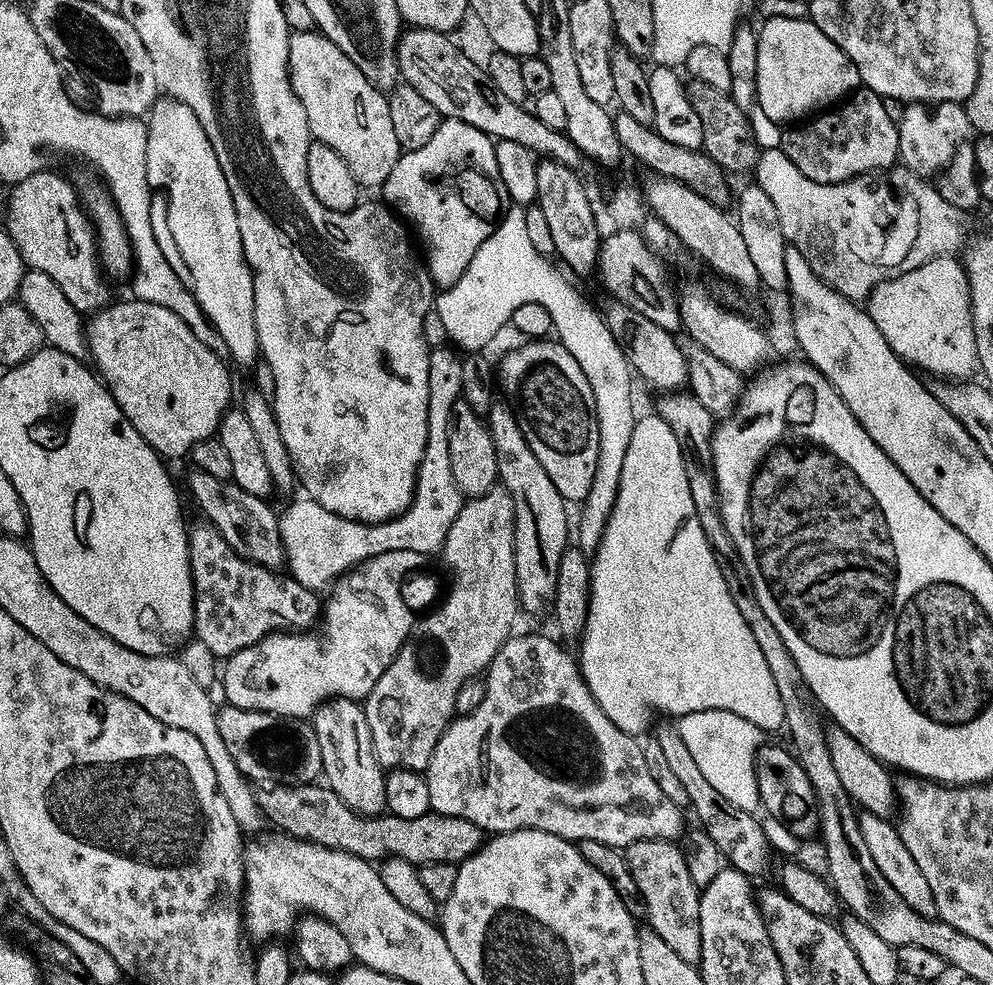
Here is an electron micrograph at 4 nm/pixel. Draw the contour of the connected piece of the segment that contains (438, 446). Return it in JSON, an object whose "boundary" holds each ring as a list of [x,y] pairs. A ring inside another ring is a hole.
{"boundary":[[[446,346],[435,347],[430,353],[429,397],[427,399],[427,442],[416,473],[416,488],[411,506],[400,516],[378,524],[362,524],[326,510],[324,506],[301,497],[279,517],[287,569],[302,586],[318,592],[340,574],[391,550],[412,550],[430,556],[443,547],[446,534],[458,516],[464,497],[454,482],[450,465],[449,429],[453,406],[463,393],[461,357]]]}

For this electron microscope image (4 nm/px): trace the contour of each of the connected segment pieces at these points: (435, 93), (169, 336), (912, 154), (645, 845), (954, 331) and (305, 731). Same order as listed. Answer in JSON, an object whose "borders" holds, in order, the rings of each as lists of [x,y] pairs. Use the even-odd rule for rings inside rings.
{"borders":[[[[409,27],[401,31],[400,39],[396,42],[396,53],[400,80],[418,90],[441,117],[466,122],[474,126],[474,130],[482,130],[497,141],[513,139],[539,157],[554,159],[567,168],[581,167],[582,157],[574,142],[570,142],[565,133],[550,130],[550,126],[538,122],[538,118],[533,116],[531,111],[510,102],[510,98],[506,98],[506,94],[502,94],[502,90],[494,86],[487,71],[470,62],[470,59],[450,42],[448,34],[429,28]]],[[[135,298],[128,300],[115,301],[87,319],[85,336],[89,357],[94,358],[97,373],[143,440],[165,459],[187,457],[195,444],[217,435],[220,420],[233,403],[229,365],[224,365],[216,357],[217,349],[207,348],[191,326],[168,307]]],[[[963,103],[905,104],[898,122],[899,163],[921,178],[935,177],[947,169],[960,145],[969,139],[968,132],[972,131],[968,109]]],[[[639,840],[622,855],[646,906],[646,924],[686,963],[700,963],[700,894],[687,870],[681,845],[672,840]]],[[[955,255],[935,256],[922,266],[910,270],[901,276],[882,282],[866,301],[866,310],[882,330],[882,338],[896,352],[901,360],[917,369],[925,368],[933,377],[947,378],[960,382],[971,372],[977,371],[976,347],[974,346],[974,326],[972,325],[972,299],[968,296],[968,279],[964,273],[963,263]]],[[[224,706],[224,709],[223,709],[223,708],[222,708],[222,707],[221,707],[221,708],[220,708],[220,709],[219,709],[219,711],[217,711],[217,714],[216,714],[216,721],[217,721],[217,722],[218,722],[218,734],[222,734],[222,742],[226,742],[226,750],[227,750],[227,752],[229,752],[229,753],[230,753],[230,758],[234,758],[234,766],[238,766],[238,770],[239,770],[239,771],[240,771],[240,772],[241,772],[241,773],[242,773],[242,774],[243,774],[243,776],[247,776],[247,777],[249,777],[249,778],[252,778],[252,777],[255,777],[255,776],[254,776],[254,775],[256,775],[256,776],[261,776],[261,778],[262,778],[262,779],[264,779],[264,782],[268,782],[268,781],[272,781],[272,782],[275,782],[275,783],[278,783],[278,784],[310,784],[310,783],[313,783],[313,782],[316,782],[316,781],[319,781],[319,780],[320,780],[320,779],[321,779],[321,776],[322,776],[322,770],[323,770],[323,764],[322,764],[322,751],[320,751],[320,749],[319,749],[319,746],[318,746],[318,740],[317,740],[317,738],[315,738],[315,730],[313,730],[313,728],[312,728],[312,726],[311,726],[311,723],[308,723],[308,722],[292,722],[292,723],[289,723],[289,725],[290,725],[290,726],[289,726],[289,728],[287,728],[287,726],[286,726],[286,725],[284,725],[284,724],[287,724],[287,723],[284,723],[284,722],[282,722],[282,720],[281,720],[281,717],[279,717],[279,716],[270,716],[270,715],[267,715],[267,714],[264,714],[264,715],[261,715],[261,713],[258,713],[258,712],[248,712],[248,711],[246,711],[246,710],[245,710],[245,709],[244,709],[244,708],[233,708],[233,707],[231,707],[231,706]],[[260,735],[264,735],[264,736],[276,736],[276,735],[280,735],[280,736],[284,736],[284,737],[282,737],[282,738],[281,738],[281,740],[280,740],[280,745],[278,745],[278,746],[277,746],[277,748],[276,748],[276,761],[274,761],[274,762],[273,762],[273,764],[264,764],[264,765],[260,765],[260,764],[256,764],[256,736],[260,736]]]]}

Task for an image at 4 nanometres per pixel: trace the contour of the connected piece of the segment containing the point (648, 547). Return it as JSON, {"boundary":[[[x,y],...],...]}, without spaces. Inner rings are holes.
{"boundary":[[[651,414],[652,416],[641,415],[636,421],[634,430],[630,434],[630,447],[626,450],[626,459],[622,461],[622,480],[618,482],[618,496],[614,502],[614,510],[610,514],[610,518],[606,522],[606,530],[600,539],[600,545],[596,547],[594,555],[591,557],[590,563],[592,566],[592,581],[590,582],[590,610],[586,618],[586,626],[582,633],[580,644],[580,656],[578,652],[578,663],[580,672],[584,676],[585,682],[588,684],[590,694],[598,702],[598,706],[606,714],[606,718],[610,718],[610,722],[614,722],[614,726],[618,726],[621,730],[629,734],[640,734],[640,731],[648,724],[648,719],[651,718],[652,712],[665,712],[665,717],[681,718],[690,715],[696,711],[730,711],[753,723],[754,726],[763,729],[765,733],[770,734],[775,728],[783,729],[784,722],[784,707],[782,706],[782,698],[778,694],[778,686],[774,686],[774,678],[770,674],[770,670],[766,666],[766,658],[762,658],[762,650],[758,650],[758,642],[754,642],[754,634],[750,634],[750,626],[746,626],[746,618],[742,618],[742,614],[738,614],[738,606],[734,606],[734,598],[730,594],[730,590],[726,586],[726,578],[722,574],[722,570],[716,561],[716,555],[710,550],[710,542],[706,542],[706,534],[702,534],[702,522],[698,522],[698,514],[694,510],[694,500],[690,498],[690,484],[686,482],[686,468],[684,466],[684,449],[681,448],[678,438],[674,434],[674,430],[670,430],[670,426],[666,426],[666,422],[659,414]]]}

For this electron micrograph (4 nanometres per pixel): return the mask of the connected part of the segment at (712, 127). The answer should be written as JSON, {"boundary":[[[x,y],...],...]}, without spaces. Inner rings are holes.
{"boundary":[[[689,79],[686,87],[690,106],[694,106],[698,119],[702,121],[703,153],[711,157],[725,173],[751,173],[756,167],[758,147],[752,136],[749,113],[740,108],[738,102],[734,102],[732,95],[718,86],[709,86],[707,82]]]}

